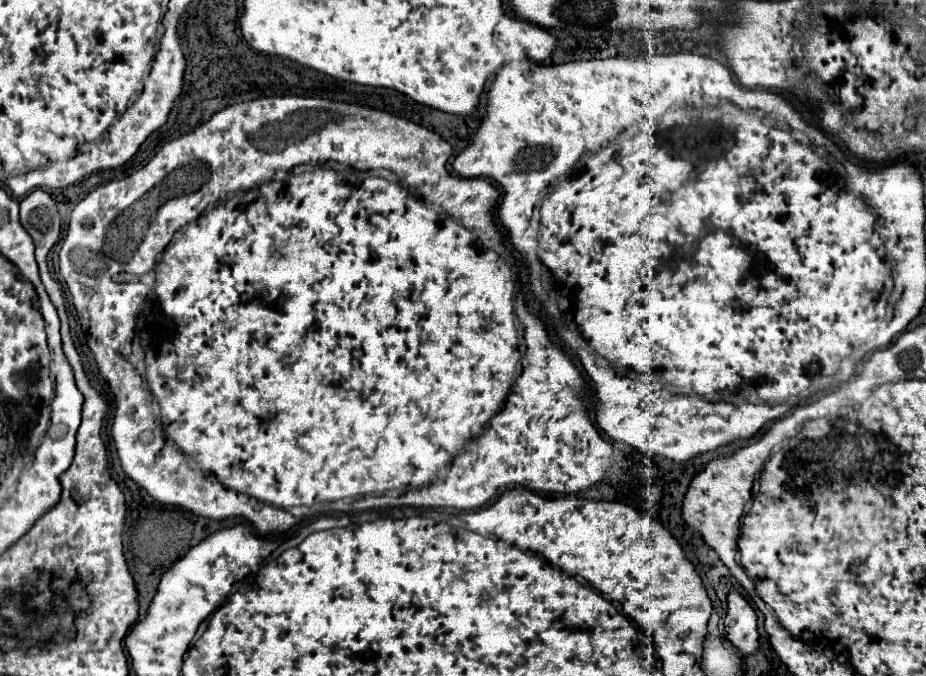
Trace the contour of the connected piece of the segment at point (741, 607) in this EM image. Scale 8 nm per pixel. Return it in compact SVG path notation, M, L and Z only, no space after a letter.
M738 592L728 594L728 612L724 618L724 626L726 626L726 638L742 652L752 654L758 650L756 612Z

